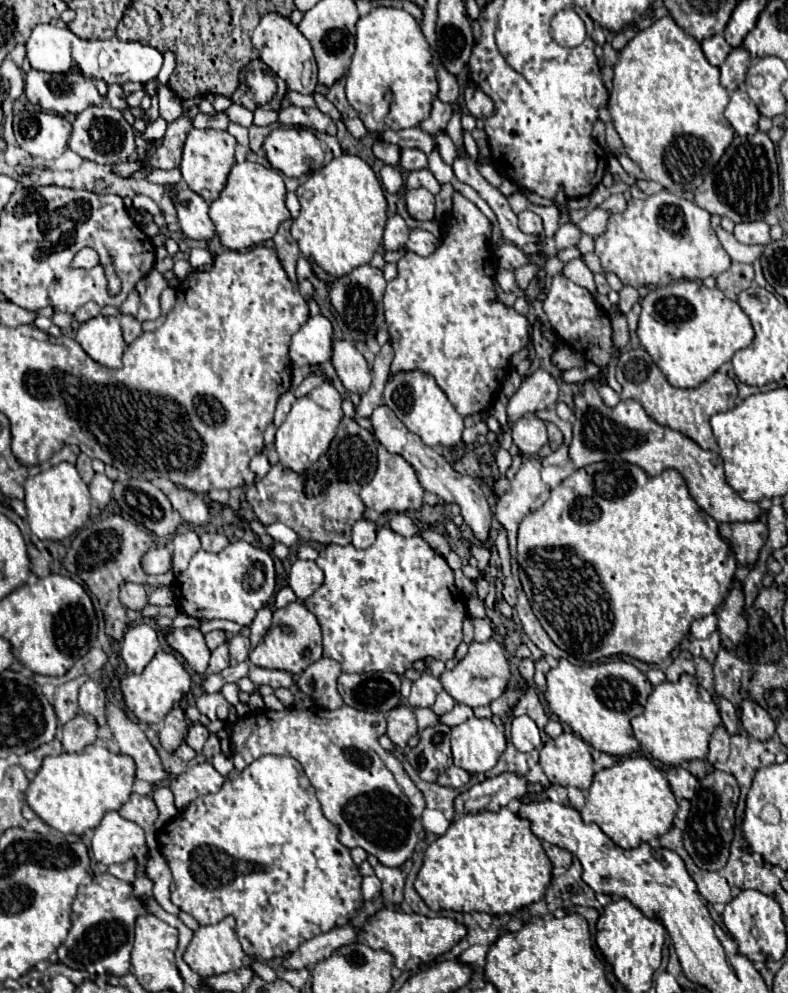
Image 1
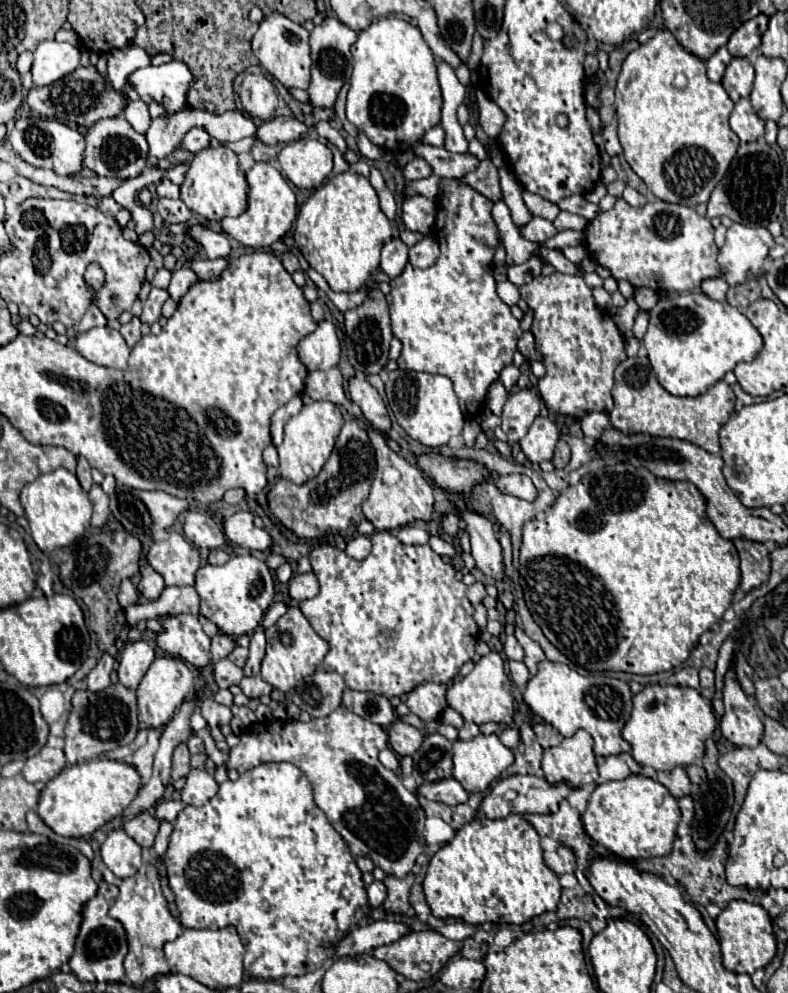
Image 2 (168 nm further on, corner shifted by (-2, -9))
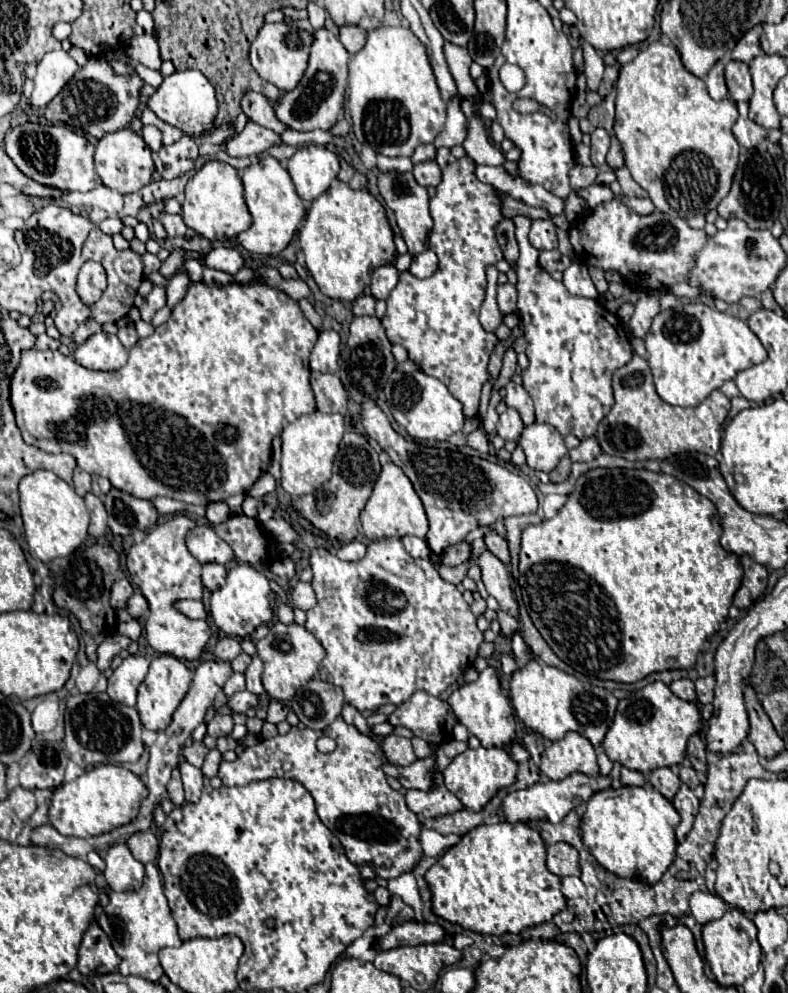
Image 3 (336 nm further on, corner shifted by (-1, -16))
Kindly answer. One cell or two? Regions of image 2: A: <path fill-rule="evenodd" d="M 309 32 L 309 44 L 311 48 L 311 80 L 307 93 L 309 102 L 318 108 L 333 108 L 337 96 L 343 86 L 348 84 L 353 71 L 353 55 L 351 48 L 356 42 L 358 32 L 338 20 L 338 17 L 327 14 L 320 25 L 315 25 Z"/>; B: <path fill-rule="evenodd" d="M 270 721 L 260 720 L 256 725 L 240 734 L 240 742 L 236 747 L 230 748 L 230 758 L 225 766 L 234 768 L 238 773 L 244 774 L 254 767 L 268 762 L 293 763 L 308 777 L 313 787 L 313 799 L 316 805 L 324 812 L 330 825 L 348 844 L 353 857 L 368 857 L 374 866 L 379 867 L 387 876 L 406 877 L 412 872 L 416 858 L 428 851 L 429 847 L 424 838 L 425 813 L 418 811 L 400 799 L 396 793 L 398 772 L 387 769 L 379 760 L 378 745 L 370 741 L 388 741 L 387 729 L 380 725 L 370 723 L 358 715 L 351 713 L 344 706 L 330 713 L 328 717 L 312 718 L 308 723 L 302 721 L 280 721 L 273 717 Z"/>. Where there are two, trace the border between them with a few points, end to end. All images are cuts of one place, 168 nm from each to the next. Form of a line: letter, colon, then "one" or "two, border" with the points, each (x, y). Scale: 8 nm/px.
A: one
B: one

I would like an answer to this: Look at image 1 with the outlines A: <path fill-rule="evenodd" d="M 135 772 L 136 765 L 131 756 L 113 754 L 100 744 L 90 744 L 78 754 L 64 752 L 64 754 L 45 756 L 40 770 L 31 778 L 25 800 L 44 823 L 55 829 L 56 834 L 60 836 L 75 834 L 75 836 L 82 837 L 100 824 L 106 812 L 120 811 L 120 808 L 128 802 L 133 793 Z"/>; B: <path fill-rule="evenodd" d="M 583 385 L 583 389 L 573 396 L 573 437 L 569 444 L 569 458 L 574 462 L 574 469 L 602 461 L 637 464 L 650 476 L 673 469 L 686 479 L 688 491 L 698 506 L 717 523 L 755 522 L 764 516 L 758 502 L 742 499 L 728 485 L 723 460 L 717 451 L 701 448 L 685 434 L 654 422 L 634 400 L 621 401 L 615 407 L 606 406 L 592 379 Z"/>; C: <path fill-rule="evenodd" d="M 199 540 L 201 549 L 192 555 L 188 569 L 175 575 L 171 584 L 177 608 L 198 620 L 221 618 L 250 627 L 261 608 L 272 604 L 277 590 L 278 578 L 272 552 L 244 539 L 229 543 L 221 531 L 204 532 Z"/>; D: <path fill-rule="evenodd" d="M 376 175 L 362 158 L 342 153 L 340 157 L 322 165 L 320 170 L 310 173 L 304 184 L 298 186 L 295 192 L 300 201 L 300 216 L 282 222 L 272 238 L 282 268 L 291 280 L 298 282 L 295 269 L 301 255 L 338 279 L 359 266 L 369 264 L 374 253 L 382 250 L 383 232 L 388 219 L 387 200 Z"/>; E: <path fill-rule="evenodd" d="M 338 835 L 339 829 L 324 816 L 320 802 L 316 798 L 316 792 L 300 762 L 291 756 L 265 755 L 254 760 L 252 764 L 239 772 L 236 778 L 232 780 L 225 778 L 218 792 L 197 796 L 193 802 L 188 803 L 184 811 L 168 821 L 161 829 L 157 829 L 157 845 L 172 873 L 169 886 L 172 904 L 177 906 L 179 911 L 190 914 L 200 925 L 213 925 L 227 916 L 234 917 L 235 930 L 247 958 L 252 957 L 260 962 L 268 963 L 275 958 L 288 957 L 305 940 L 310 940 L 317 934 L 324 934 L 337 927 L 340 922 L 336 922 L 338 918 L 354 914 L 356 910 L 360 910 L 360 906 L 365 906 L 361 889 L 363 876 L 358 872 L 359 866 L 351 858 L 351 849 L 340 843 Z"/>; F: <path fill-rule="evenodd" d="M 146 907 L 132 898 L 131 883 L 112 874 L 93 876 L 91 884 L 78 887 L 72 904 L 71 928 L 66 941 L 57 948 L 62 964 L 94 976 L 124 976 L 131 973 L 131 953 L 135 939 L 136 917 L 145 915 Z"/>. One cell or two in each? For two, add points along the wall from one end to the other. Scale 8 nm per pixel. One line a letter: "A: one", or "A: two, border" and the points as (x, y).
A: one
B: one
C: two, border (229, 545), (217, 552), (200, 549)
D: two, border (293, 220), (290, 226), (290, 234), (298, 244), (301, 254)
E: one
F: one

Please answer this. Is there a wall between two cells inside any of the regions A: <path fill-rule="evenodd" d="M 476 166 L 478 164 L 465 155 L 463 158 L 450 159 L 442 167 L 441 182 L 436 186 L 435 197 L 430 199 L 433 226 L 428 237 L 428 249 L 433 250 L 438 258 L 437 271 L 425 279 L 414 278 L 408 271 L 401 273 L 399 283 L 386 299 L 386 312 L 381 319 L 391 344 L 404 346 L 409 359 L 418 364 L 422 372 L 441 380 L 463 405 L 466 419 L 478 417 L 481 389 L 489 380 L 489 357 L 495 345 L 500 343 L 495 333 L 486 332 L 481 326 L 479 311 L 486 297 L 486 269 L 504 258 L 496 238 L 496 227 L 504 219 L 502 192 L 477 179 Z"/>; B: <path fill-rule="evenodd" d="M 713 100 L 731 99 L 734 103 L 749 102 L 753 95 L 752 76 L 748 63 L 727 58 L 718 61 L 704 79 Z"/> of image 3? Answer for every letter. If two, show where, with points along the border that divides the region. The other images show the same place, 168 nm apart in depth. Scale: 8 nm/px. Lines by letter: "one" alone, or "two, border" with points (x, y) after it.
A: one
B: two, border (725, 61), (723, 76), (729, 98)

